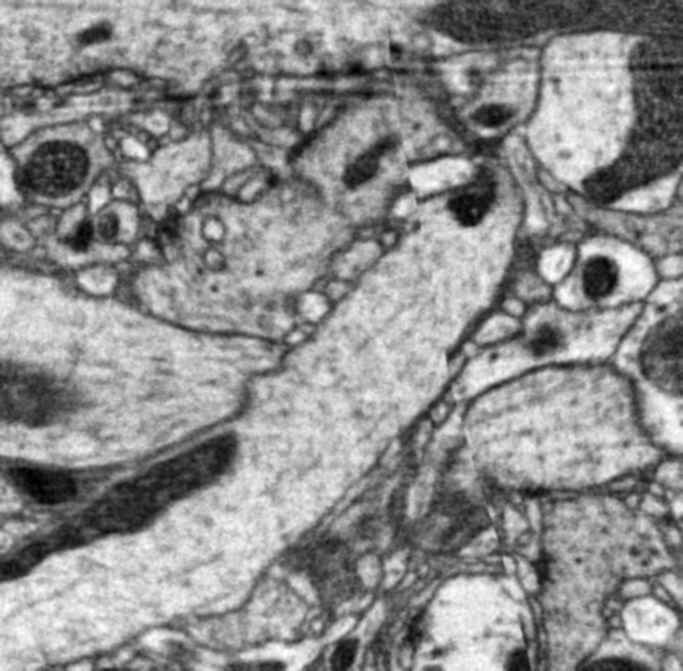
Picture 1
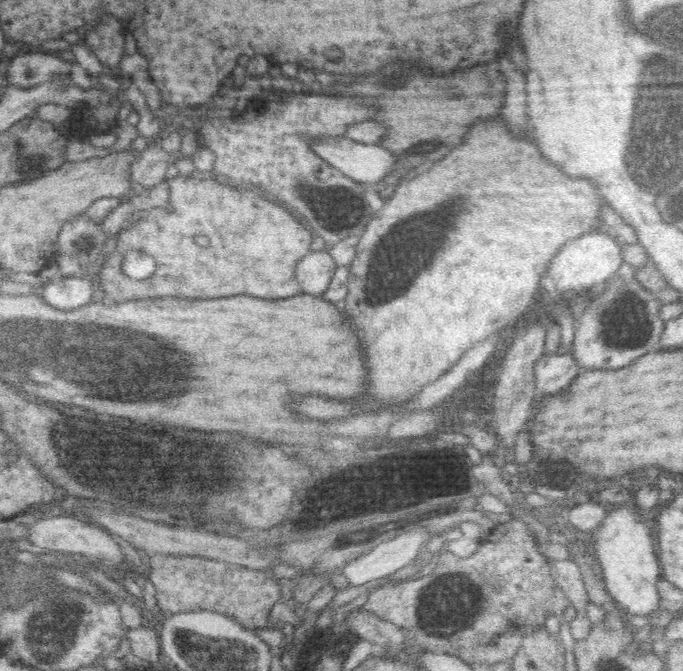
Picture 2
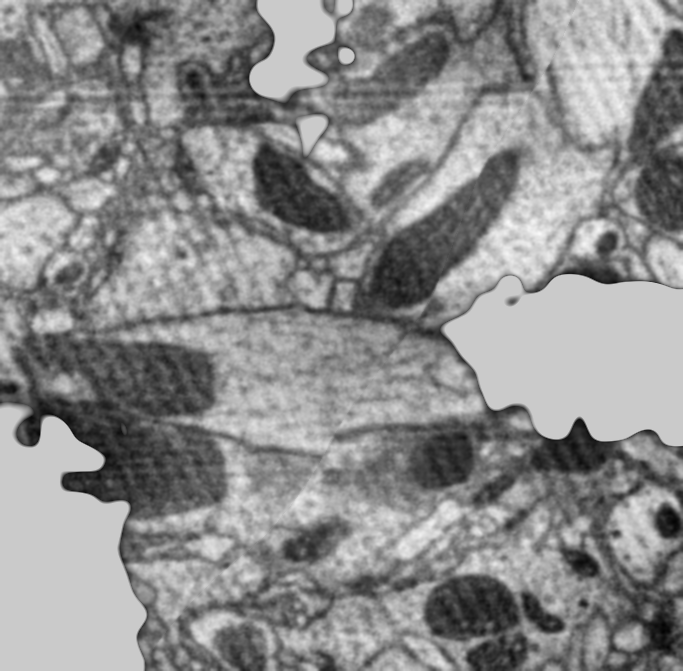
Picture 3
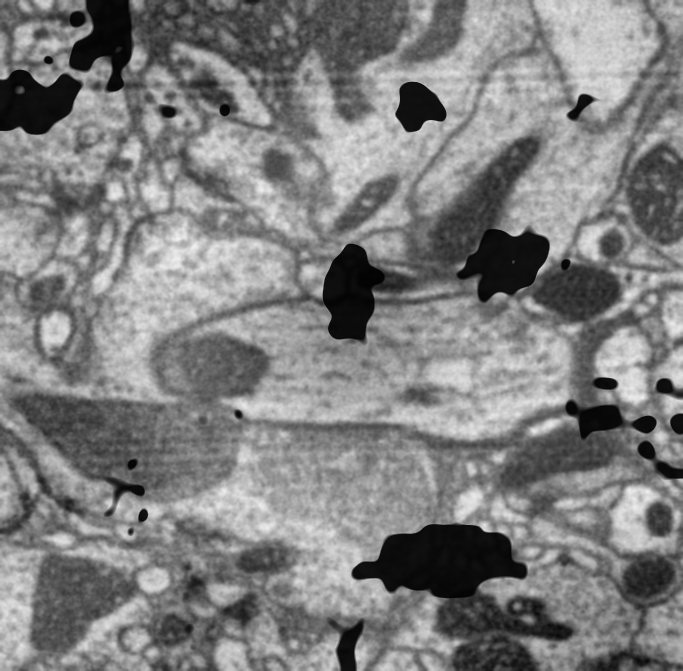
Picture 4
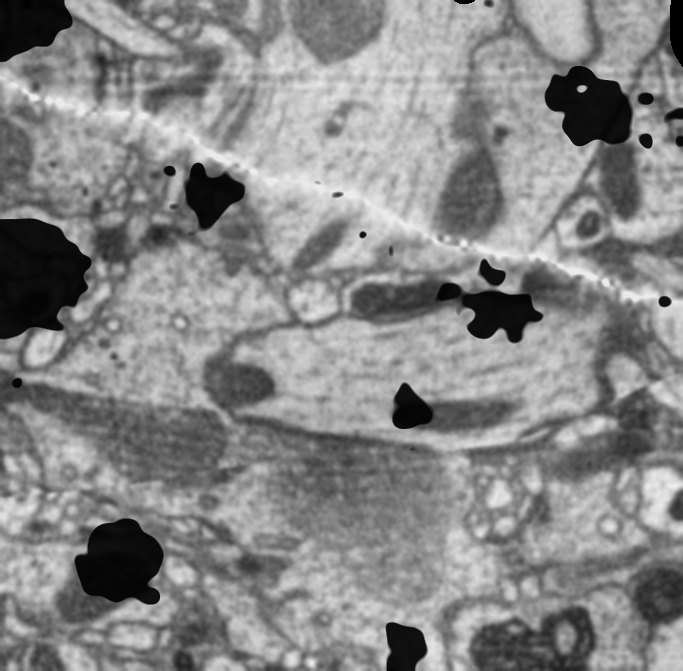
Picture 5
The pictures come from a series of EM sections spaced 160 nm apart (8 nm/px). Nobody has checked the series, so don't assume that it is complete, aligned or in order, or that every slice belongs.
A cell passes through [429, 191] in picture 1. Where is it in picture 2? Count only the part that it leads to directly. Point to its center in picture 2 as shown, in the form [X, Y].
[361, 162]

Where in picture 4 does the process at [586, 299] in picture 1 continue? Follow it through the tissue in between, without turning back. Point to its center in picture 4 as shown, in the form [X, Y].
[621, 361]

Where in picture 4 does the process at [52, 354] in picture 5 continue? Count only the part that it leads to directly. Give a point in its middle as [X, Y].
[55, 327]

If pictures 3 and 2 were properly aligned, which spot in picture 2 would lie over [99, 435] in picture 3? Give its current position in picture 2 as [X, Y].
[113, 422]

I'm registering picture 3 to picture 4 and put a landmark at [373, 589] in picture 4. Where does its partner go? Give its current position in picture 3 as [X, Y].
[380, 578]

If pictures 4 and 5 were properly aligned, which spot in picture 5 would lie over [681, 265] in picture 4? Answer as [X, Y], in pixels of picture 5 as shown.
[644, 253]

